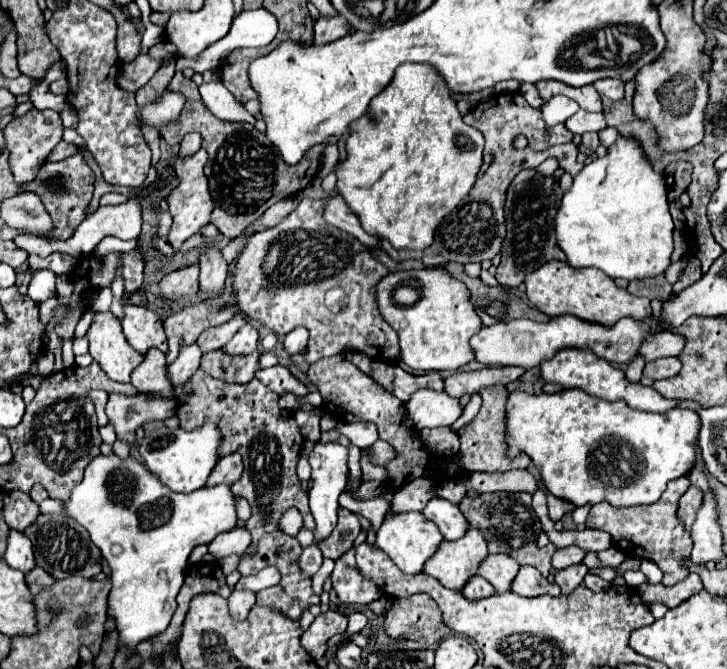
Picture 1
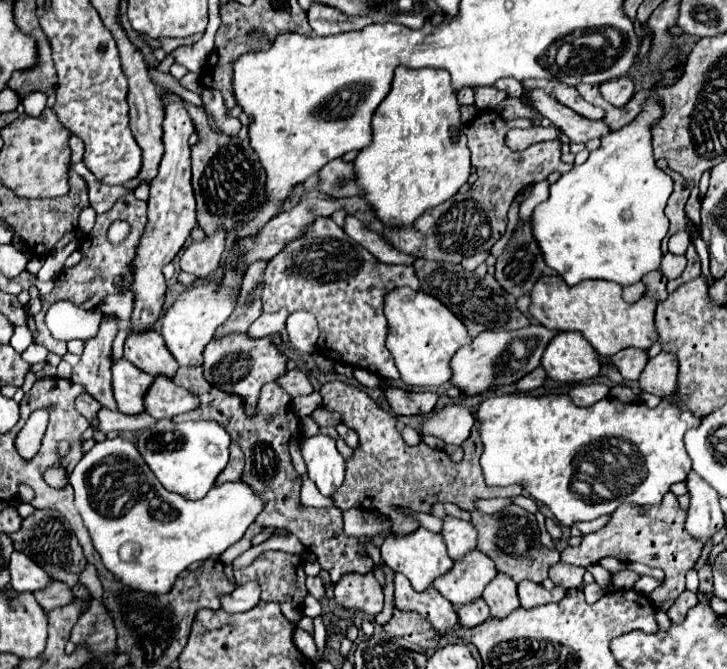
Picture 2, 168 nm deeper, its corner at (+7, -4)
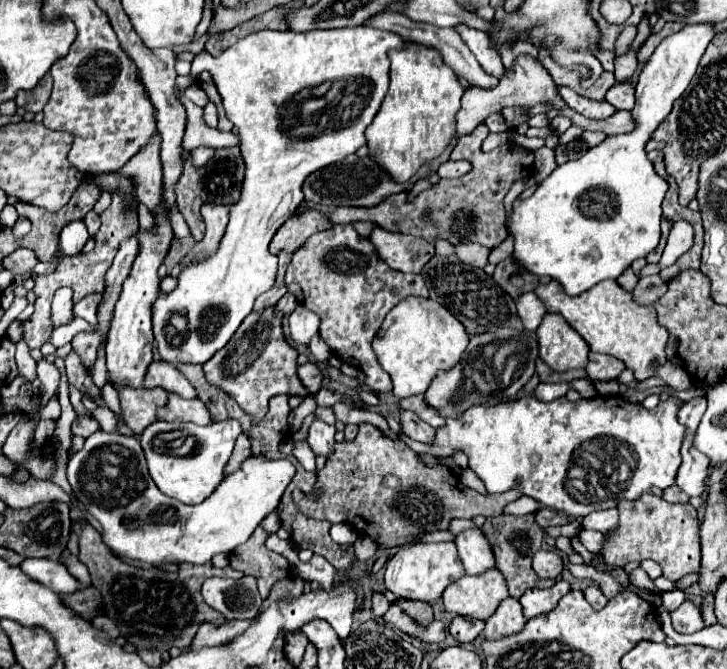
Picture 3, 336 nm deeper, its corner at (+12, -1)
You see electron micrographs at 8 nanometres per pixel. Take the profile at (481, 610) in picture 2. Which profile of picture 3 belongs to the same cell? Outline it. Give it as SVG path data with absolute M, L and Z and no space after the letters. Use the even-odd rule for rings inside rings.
M454 617L450 623L450 633L458 643L470 643L480 637L484 629L482 621L468 621L468 617Z

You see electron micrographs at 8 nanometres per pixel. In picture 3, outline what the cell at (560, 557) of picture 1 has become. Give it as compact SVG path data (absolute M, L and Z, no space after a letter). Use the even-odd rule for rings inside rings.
M644 493L636 501L620 501L620 529L606 537L602 557L608 565L624 567L630 561L652 559L656 561L664 577L678 581L684 575L696 573L700 569L700 537L698 537L698 519L696 509L690 503L672 505L662 497Z

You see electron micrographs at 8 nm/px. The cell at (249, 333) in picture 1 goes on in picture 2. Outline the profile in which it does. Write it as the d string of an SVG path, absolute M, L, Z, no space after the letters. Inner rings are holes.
M275 312L275 314L261 314L247 330L247 336L257 340L257 338L265 338L271 334L281 334L281 330L285 330L285 320L287 320L287 312Z

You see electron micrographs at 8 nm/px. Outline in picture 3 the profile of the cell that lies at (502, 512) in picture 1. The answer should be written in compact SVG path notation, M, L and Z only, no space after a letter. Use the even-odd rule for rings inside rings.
M534 515L490 517L490 519L486 519L482 531L488 537L488 541L490 541L494 553L496 553L496 567L504 575L512 597L520 599L526 589L534 589L534 587L546 589L546 587L552 587L556 583L554 579L540 579L532 569L532 555L540 549L542 539L544 539L544 529L536 523Z

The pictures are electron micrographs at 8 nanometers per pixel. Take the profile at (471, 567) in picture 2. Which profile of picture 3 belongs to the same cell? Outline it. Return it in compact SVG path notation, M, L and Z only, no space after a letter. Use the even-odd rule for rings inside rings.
M490 569L480 577L464 575L464 579L454 581L444 591L442 601L446 611L452 615L486 621L506 597L510 595L502 573L498 569Z

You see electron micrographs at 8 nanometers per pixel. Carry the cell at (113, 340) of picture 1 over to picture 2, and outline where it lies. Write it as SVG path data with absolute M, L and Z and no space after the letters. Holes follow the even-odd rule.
M125 358L111 362L111 374L113 374L113 392L115 392L119 412L123 414L143 412L145 388L149 388L153 376L141 372L135 364L131 364Z

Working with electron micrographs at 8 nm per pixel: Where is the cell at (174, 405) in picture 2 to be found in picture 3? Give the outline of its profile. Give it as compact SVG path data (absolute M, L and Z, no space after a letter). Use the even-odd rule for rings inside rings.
M176 395L168 397L168 405L164 409L160 409L160 417L166 421L190 421L196 425L212 423L206 405L200 399L188 401L188 399L182 399Z

